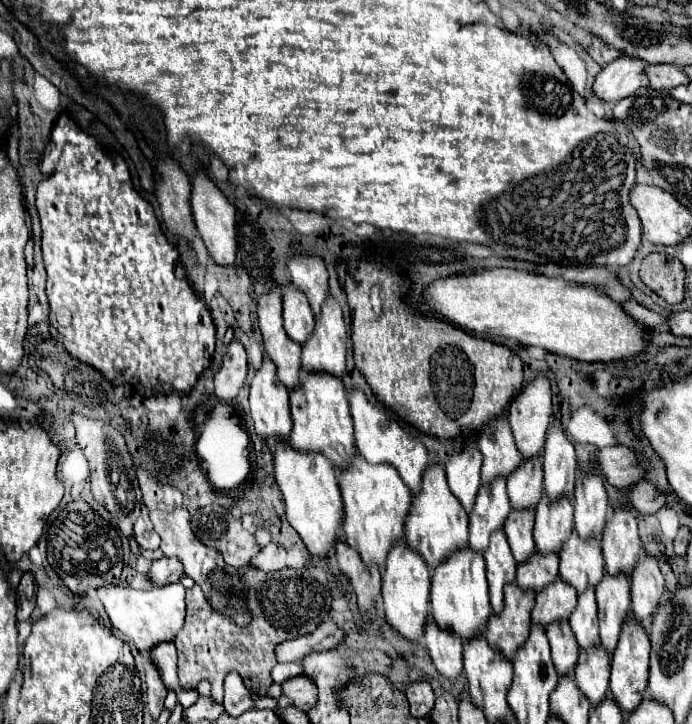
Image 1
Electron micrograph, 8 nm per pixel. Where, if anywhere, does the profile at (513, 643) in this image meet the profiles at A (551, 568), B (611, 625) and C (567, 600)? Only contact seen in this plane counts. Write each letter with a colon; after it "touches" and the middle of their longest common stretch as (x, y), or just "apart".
A: touches (523, 588)
B: apart
C: touches (532, 607)

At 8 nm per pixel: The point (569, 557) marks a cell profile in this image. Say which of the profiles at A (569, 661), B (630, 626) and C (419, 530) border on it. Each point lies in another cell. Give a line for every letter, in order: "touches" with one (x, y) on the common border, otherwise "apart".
A: apart
B: apart
C: apart

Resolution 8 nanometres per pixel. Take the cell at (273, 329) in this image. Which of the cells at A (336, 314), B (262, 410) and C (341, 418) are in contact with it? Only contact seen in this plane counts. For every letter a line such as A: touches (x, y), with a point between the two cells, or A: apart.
A: touches (301, 354)
B: touches (276, 371)
C: touches (298, 379)

